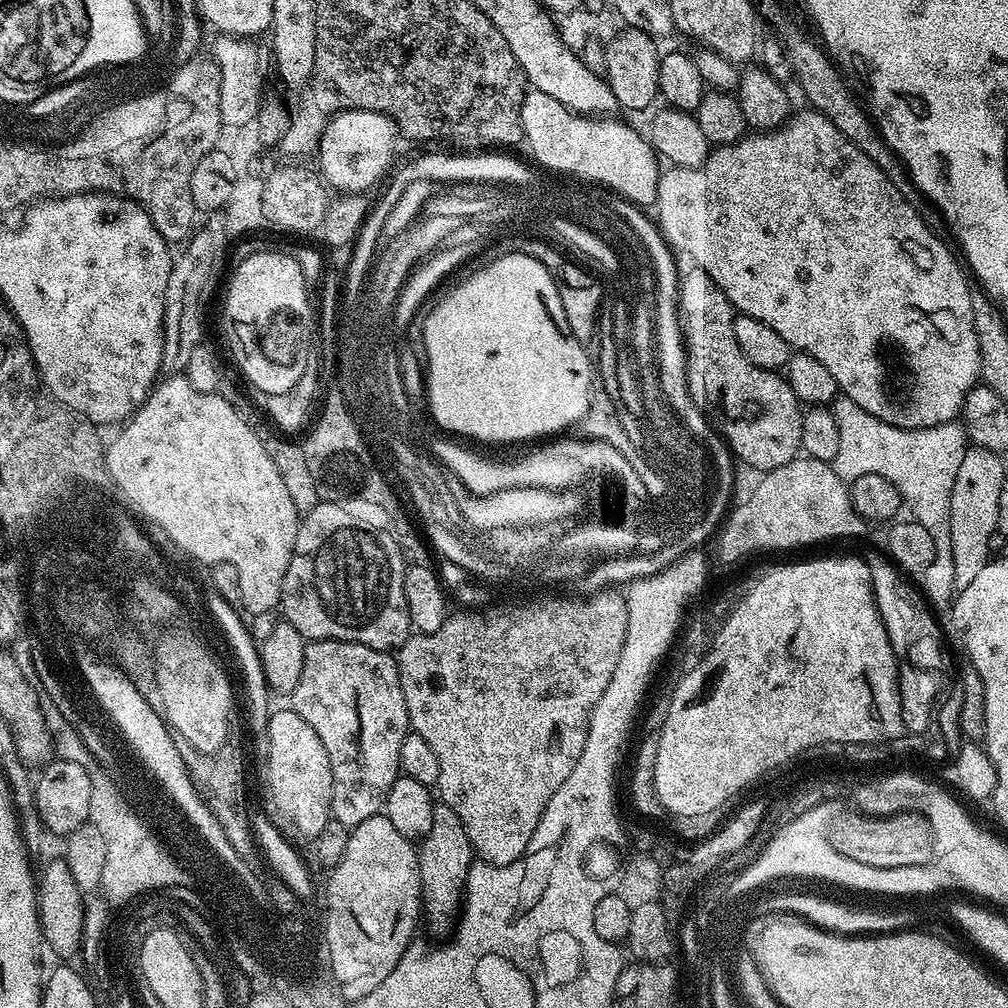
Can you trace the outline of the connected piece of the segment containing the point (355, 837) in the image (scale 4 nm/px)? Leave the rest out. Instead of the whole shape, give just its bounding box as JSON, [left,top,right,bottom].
[326,816,422,998]

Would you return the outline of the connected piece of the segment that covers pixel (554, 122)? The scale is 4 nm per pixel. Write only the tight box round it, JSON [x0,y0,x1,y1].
[522,90,662,206]

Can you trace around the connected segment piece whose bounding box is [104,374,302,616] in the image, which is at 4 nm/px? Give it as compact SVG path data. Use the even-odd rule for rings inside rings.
M183 374L165 375L148 393L148 399L136 409L136 413L117 431L121 432L113 438L112 444L110 440L104 454L104 461L108 467L109 481L113 485L116 483L115 491L124 495L126 499L131 497L137 513L143 519L145 516L150 523L157 524L186 555L193 556L194 559L201 560L204 564L229 564L234 566L234 570L238 570L238 578L242 578L243 611L246 610L248 614L256 616L263 612L271 612L279 605L280 595L282 594L282 578L286 578L286 566L290 566L290 558L292 557L302 516L301 513L294 510L294 501L290 498L290 493L287 492L286 485L282 482L274 462L270 462L270 454L266 454L266 446L261 433L256 433L240 417L239 410L226 397L220 395L216 392L194 390L194 386L190 386L188 377Z

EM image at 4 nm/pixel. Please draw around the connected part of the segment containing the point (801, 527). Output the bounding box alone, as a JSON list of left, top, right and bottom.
[718,456,868,562]

